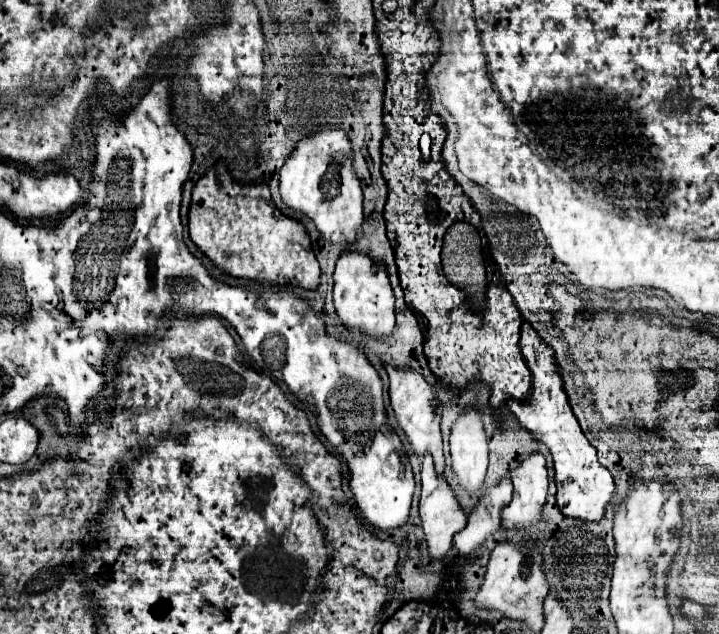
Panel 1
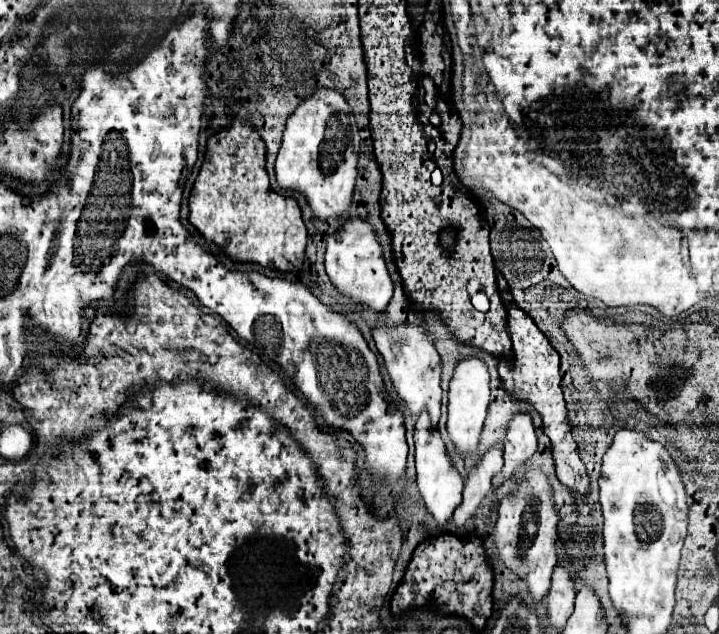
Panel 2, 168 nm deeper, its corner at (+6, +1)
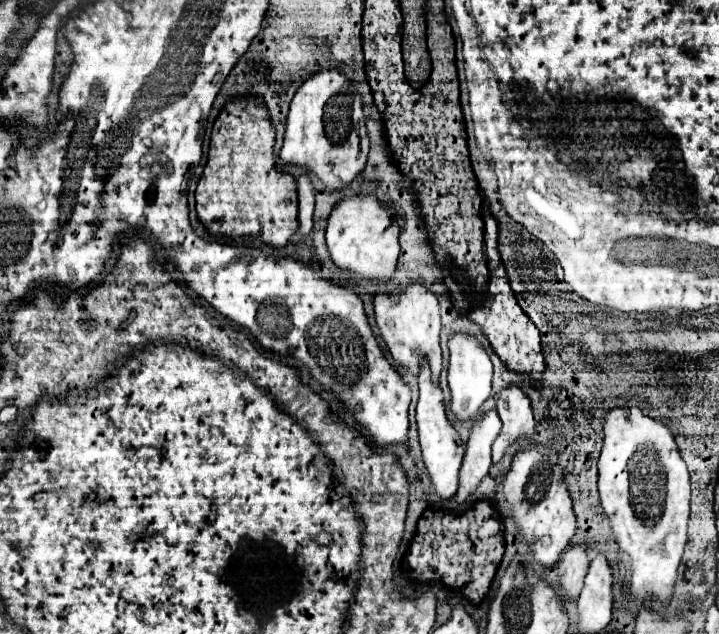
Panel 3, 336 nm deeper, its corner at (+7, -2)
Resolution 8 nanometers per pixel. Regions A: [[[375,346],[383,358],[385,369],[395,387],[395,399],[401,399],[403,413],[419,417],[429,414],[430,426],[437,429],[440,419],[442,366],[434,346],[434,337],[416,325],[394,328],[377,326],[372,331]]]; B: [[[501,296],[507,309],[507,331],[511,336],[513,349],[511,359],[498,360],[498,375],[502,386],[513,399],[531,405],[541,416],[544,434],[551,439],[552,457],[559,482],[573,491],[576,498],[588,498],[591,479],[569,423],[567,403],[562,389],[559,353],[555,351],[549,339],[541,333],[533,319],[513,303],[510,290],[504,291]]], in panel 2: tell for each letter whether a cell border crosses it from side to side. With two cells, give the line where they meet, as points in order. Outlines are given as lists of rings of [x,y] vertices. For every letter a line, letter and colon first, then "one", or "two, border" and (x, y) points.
A: one
B: one

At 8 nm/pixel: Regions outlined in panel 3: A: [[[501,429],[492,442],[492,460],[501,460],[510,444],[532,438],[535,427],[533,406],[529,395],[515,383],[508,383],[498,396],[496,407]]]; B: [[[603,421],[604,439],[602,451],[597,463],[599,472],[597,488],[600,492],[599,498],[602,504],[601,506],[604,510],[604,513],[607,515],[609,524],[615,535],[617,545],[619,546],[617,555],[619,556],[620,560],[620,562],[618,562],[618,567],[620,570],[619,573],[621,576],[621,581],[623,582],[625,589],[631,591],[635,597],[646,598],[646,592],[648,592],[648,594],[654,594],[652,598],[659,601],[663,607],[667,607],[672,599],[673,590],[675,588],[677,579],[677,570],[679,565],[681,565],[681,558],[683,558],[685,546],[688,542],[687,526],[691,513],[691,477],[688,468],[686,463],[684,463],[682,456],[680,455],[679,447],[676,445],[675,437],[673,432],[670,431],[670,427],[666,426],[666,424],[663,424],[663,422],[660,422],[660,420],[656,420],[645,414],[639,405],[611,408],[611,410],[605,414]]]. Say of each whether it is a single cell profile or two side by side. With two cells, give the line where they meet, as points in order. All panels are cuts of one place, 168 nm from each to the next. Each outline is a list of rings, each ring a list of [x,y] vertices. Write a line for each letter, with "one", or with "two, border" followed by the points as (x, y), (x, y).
A: one
B: one

